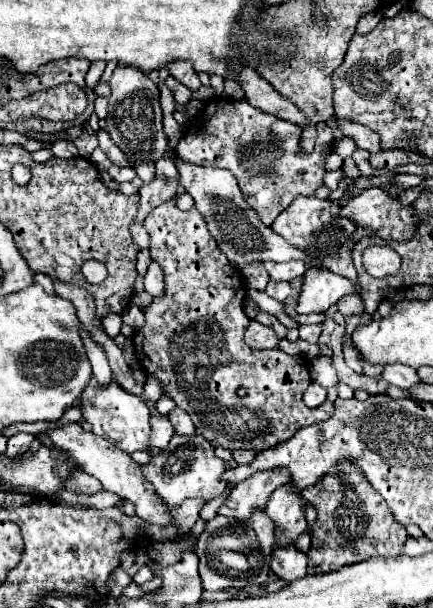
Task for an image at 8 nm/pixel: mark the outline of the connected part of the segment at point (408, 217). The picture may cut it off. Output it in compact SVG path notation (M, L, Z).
M370 187L350 199L339 216L350 217L354 223L376 229L376 235L394 241L412 239L416 229L416 217L412 205L404 207L398 203L398 197L388 197L384 189Z

